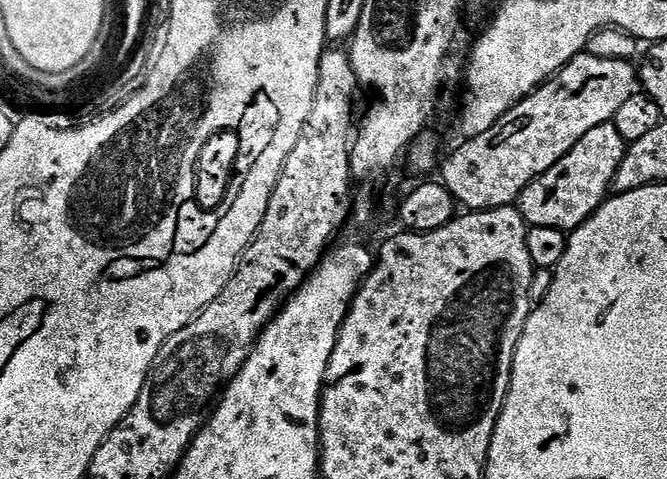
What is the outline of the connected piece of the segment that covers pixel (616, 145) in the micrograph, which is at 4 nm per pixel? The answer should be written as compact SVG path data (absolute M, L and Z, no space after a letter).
M615 123L594 126L594 130L583 136L558 163L550 166L546 174L525 186L518 201L522 218L533 228L550 226L565 234L575 232L609 199L612 179L624 160L625 151L626 141L618 134Z

